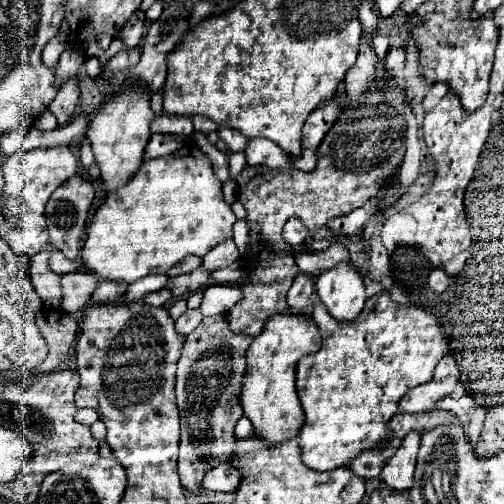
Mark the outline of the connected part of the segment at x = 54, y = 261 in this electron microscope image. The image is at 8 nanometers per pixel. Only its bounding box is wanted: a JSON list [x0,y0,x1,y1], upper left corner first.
[48,251,82,273]

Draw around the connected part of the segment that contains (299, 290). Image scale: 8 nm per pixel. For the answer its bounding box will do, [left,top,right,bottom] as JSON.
[288,273,314,313]

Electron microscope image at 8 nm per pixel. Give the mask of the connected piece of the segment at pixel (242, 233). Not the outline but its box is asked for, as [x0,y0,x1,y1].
[234,219,248,257]

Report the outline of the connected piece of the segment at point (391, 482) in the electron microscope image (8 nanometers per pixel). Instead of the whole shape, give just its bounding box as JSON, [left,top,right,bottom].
[380,431,420,491]

